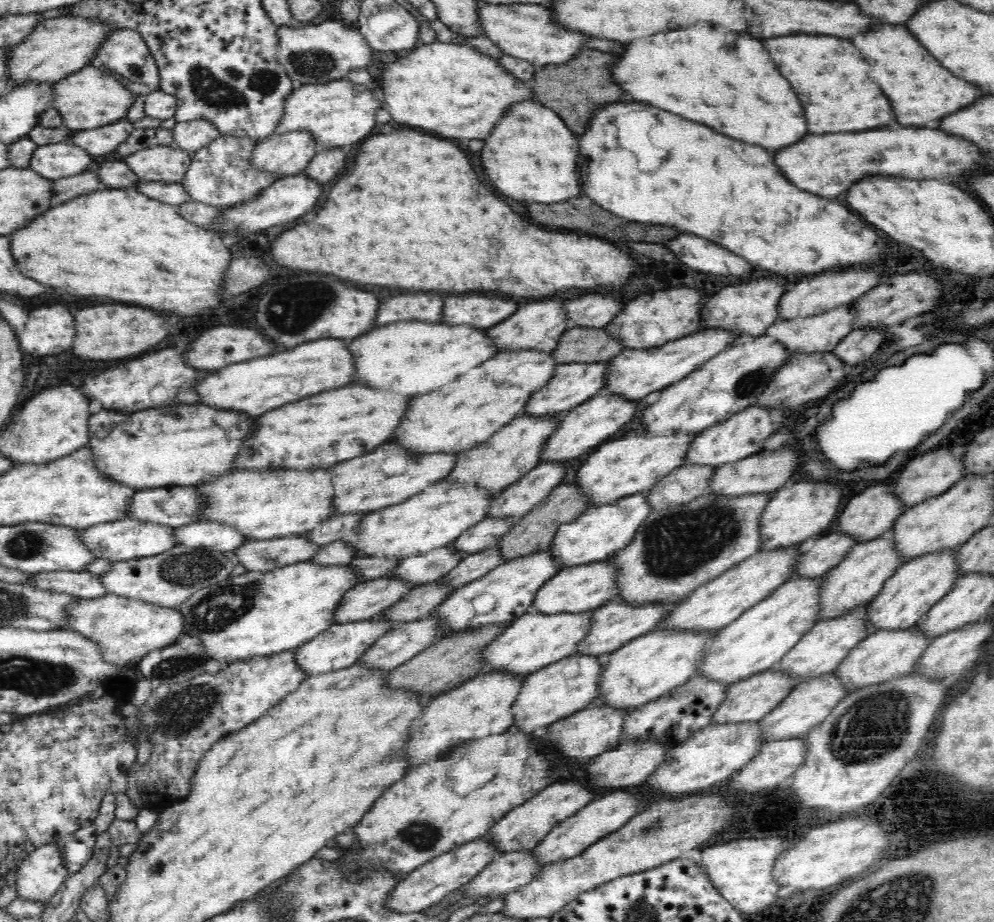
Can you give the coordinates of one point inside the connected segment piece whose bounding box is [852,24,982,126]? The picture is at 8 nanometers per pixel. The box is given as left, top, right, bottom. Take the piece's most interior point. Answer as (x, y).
(922, 90)

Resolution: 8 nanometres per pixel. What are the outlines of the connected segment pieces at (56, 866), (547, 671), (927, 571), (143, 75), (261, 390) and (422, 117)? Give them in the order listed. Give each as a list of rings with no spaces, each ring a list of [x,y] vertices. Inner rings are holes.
[[[54,843],[37,848],[16,868],[16,892],[22,900],[49,901],[66,880],[68,872]]]
[[[572,655],[522,678],[519,692],[511,707],[512,724],[522,734],[537,736],[554,722],[559,722],[577,711],[590,707],[592,699],[595,698],[596,679],[599,678],[601,660],[596,657]]]
[[[954,551],[938,556],[920,557],[917,561],[900,564],[894,574],[883,582],[880,590],[866,606],[863,632],[866,636],[886,630],[908,630],[923,618],[931,606],[946,596],[955,583]]]
[[[120,29],[105,44],[98,63],[103,63],[132,82],[158,86],[161,70],[146,39],[137,30]]]
[[[322,340],[308,342],[274,356],[224,366],[200,380],[194,386],[194,392],[198,396],[198,404],[254,418],[262,416],[266,410],[284,406],[286,402],[294,402],[322,390],[340,388],[346,384],[346,378],[350,378],[350,354],[346,354],[346,346],[338,340]]]
[[[442,43],[423,44],[406,57],[398,58],[383,72],[381,90],[386,92],[386,110],[396,118],[396,122],[418,126],[424,130],[436,130],[446,138],[468,138],[486,140],[494,128],[504,120],[514,104],[540,101],[533,83],[518,78],[504,62],[496,56],[482,54],[477,48],[467,44]]]

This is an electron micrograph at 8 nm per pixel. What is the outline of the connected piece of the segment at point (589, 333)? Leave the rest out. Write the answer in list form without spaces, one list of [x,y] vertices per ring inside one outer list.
[[[574,327],[565,330],[550,357],[556,365],[604,363],[618,356],[621,349],[616,341],[607,337],[604,328],[586,330]]]

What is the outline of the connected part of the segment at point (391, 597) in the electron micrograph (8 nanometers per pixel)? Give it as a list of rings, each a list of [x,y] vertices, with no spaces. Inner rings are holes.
[[[386,576],[358,582],[342,594],[338,606],[330,616],[330,624],[345,625],[370,620],[382,614],[382,610],[390,608],[394,602],[398,602],[409,589],[400,581],[388,579]]]

